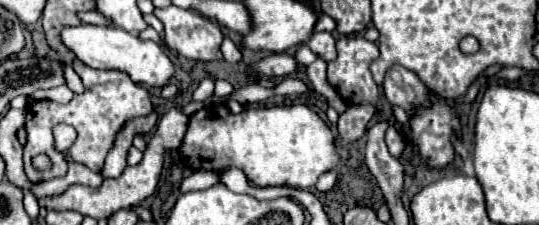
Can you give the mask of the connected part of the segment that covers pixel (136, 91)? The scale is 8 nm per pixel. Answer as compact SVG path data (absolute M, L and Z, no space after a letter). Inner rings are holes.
M80 60L74 62L74 70L80 74L80 78L86 86L84 94L76 94L70 104L38 100L36 104L28 106L28 116L26 116L26 126L24 126L28 132L28 142L24 146L24 168L26 168L28 178L34 184L46 182L46 180L52 180L58 176L66 176L66 172L68 172L66 160L62 158L62 154L58 154L54 150L52 126L56 126L56 124L74 126L78 132L78 138L76 138L74 146L70 148L74 162L80 162L94 172L100 172L104 166L104 158L114 144L114 136L124 126L124 122L128 122L130 118L136 118L136 116L148 116L152 112L152 102L150 102L148 90L140 84L132 84L132 80L128 80L128 76L124 76L124 72L94 70L94 68L88 68L86 64L80 64ZM36 154L46 154L50 158L50 164L52 164L50 170L40 172L32 166L32 158Z

